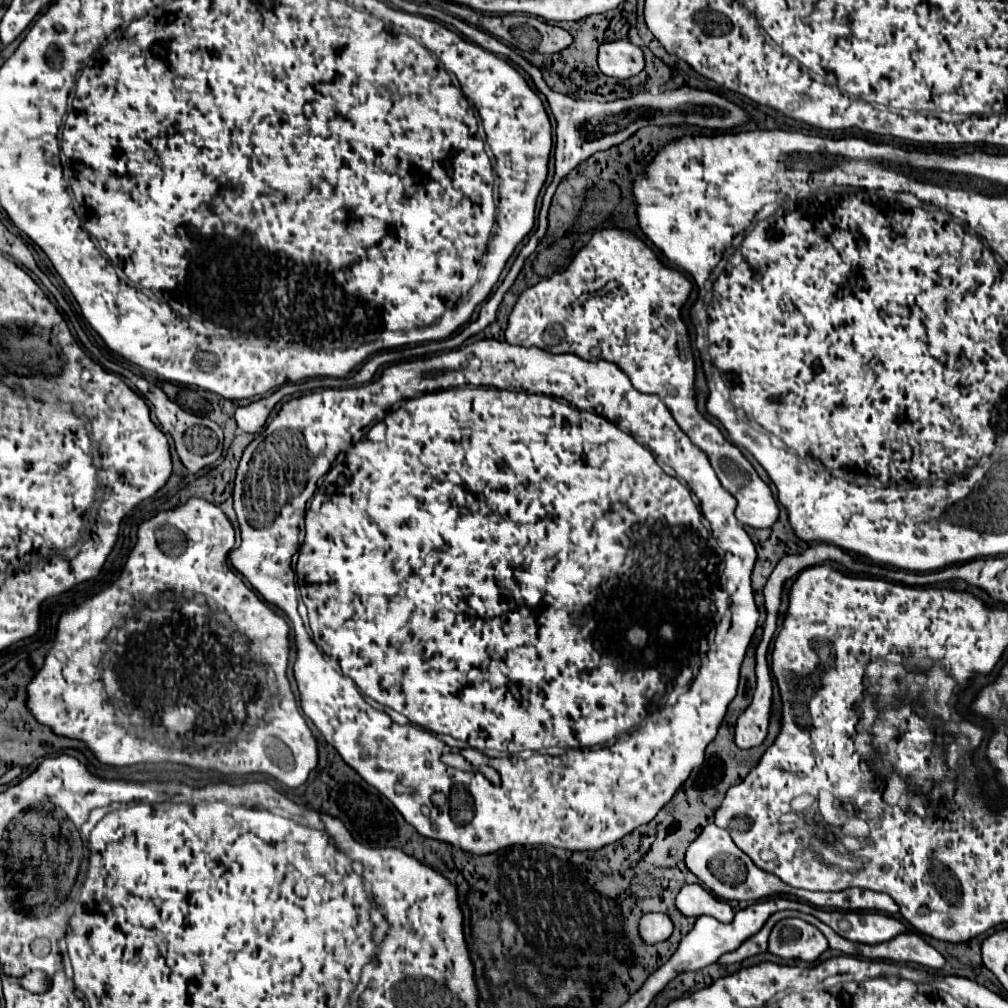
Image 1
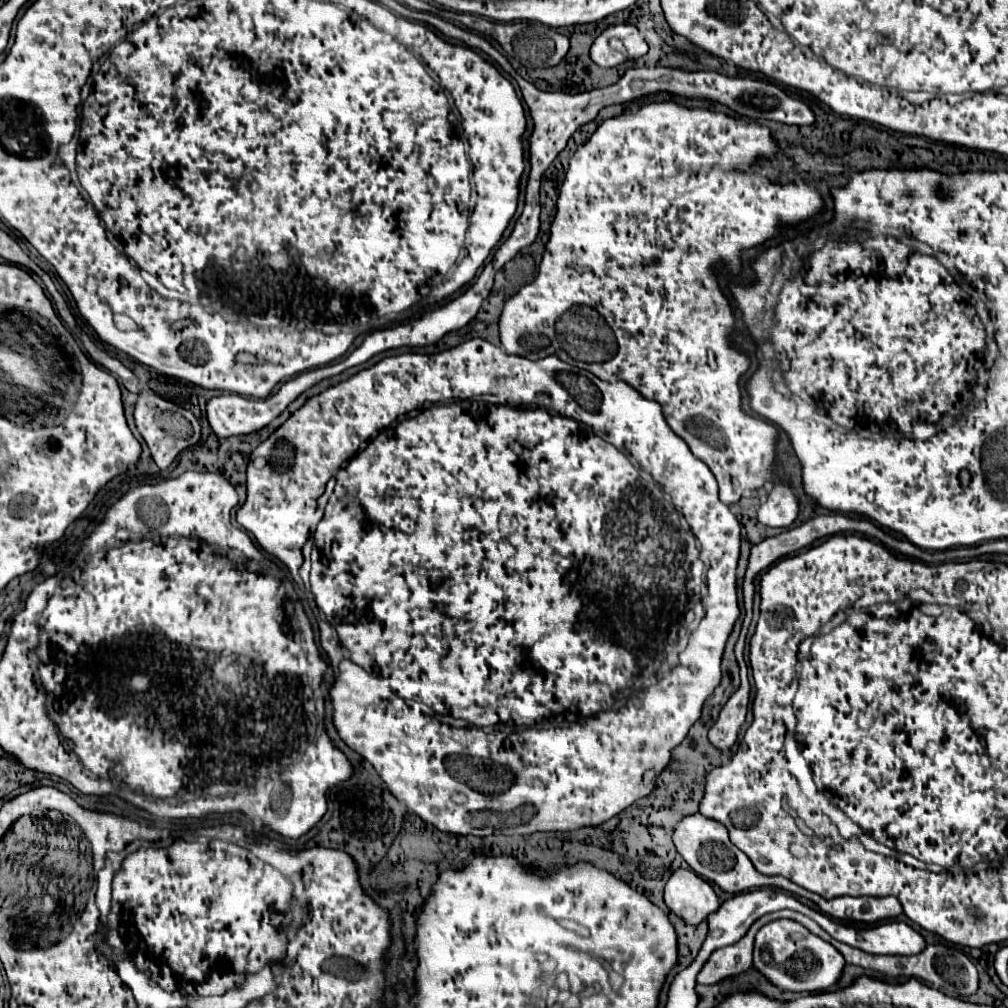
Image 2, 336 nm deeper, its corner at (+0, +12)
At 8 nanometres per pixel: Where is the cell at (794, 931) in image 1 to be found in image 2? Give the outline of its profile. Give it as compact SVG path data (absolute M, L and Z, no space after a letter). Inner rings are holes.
M779 919L759 929L755 939L753 965L783 991L821 991L829 989L839 979L845 959L831 943L813 935L801 923Z

